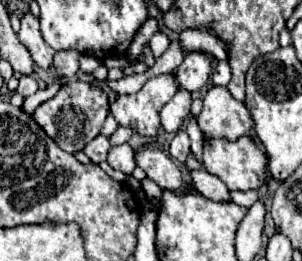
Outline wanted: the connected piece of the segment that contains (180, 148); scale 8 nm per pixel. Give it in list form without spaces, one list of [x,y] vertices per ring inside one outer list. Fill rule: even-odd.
[[[178,130],[178,134],[170,142],[170,156],[184,164],[188,154],[190,154],[190,138],[188,138],[188,134],[184,130]]]

